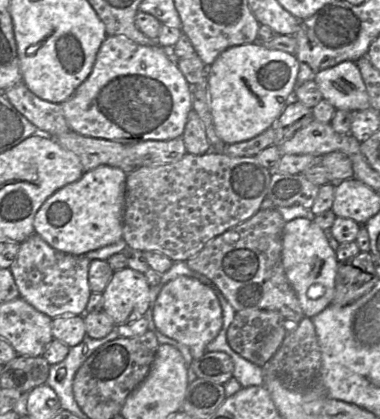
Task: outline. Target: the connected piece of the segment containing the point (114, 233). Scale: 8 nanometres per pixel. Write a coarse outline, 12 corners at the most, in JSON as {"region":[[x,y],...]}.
{"region":[[101,165],[54,194],[34,232],[73,255],[123,238],[127,173]]}

